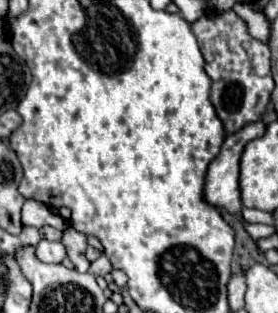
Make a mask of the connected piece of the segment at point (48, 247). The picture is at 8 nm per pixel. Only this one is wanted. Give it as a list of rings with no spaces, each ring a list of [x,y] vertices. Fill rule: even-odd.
[[[41,239],[37,245],[37,257],[45,263],[61,263],[67,257],[67,253],[65,253],[63,243]]]

